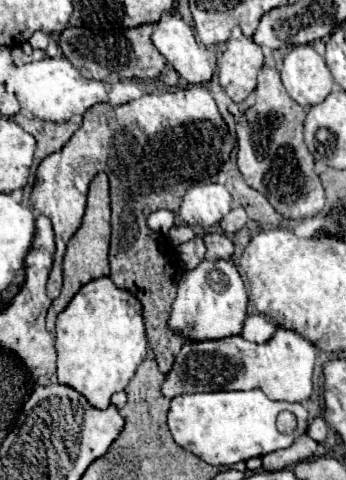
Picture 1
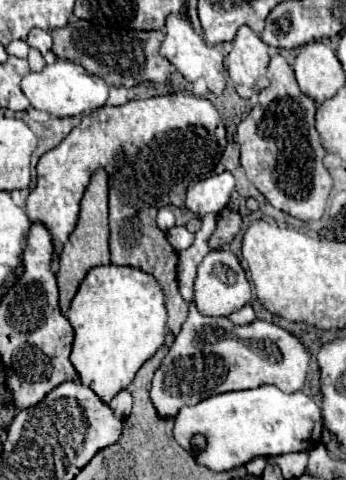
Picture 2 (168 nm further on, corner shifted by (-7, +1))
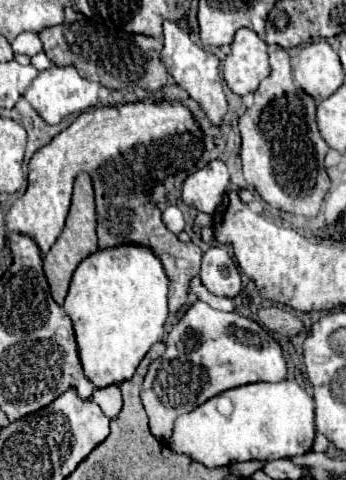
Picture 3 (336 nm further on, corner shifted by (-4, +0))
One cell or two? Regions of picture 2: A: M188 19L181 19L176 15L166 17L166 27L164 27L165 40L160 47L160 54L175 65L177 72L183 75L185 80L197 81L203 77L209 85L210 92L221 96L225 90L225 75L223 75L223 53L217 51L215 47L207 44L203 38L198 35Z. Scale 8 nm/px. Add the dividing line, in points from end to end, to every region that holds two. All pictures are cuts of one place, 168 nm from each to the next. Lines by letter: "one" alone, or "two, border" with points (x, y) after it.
A: one

